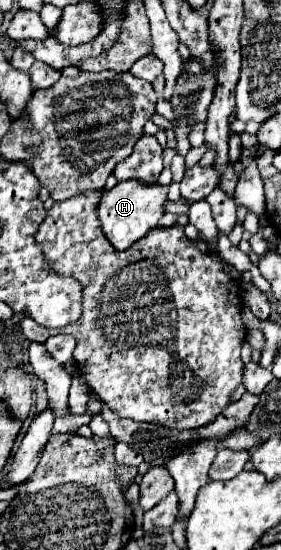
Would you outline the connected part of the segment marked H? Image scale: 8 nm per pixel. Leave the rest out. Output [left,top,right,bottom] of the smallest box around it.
[97,179,169,251]

